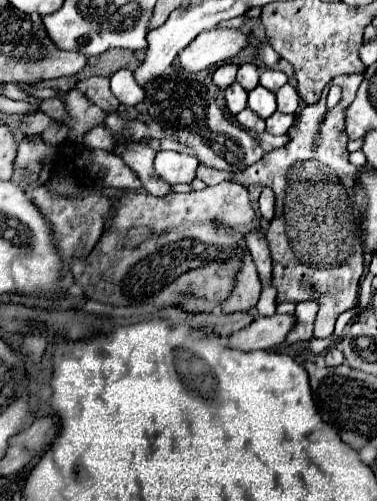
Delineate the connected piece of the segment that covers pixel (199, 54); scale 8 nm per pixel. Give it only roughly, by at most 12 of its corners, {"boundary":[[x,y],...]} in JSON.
{"boundary":[[210,29],[180,51],[180,67],[198,73],[250,45],[240,29]]}

